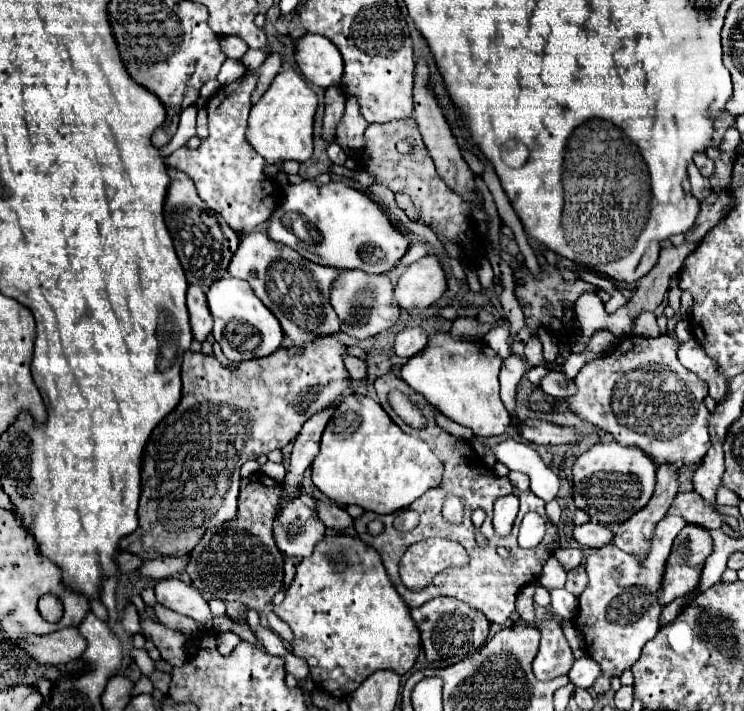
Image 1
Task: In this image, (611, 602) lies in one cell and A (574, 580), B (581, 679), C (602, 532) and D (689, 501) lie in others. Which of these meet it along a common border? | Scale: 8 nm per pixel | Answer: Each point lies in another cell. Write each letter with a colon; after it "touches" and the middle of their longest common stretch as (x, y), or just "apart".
A: touches (587, 580)
B: touches (597, 665)
C: touches (600, 547)
D: touches (679, 516)

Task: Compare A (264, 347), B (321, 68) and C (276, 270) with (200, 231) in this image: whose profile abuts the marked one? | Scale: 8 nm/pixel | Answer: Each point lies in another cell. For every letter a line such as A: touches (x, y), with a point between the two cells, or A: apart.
A: touches (216, 281)
B: apart
C: touches (232, 256)

